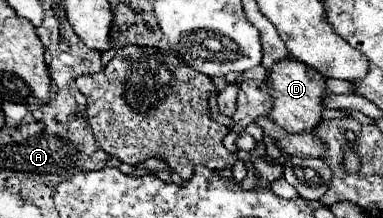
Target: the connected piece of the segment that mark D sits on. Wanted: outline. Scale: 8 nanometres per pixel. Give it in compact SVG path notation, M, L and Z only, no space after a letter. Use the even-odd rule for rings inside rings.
M288 57L288 59L274 63L272 69L268 69L266 85L268 85L270 97L272 97L272 109L268 111L270 121L280 125L288 133L312 131L318 125L320 115L324 113L324 107L320 101L322 101L322 95L328 93L326 85L324 85L324 77L318 71Z

